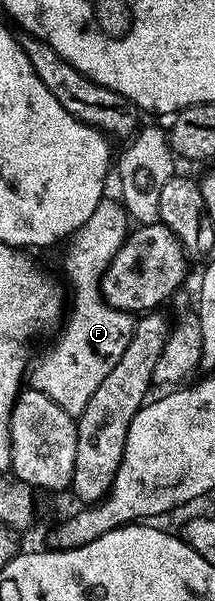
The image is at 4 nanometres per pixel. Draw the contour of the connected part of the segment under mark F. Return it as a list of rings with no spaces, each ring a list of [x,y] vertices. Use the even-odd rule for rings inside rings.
[[[104,197],[68,243],[66,275],[70,278],[68,291],[72,293],[72,305],[68,307],[70,324],[61,328],[62,343],[51,349],[50,360],[43,365],[37,386],[75,419],[87,408],[100,381],[108,377],[132,339],[135,316],[111,306],[103,299],[101,291],[102,275],[129,232],[130,218],[125,207],[117,200]]]

